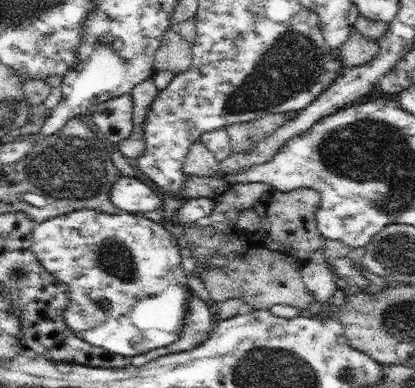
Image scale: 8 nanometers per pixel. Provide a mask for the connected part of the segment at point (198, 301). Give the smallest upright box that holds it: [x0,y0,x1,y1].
[132,291,216,367]

